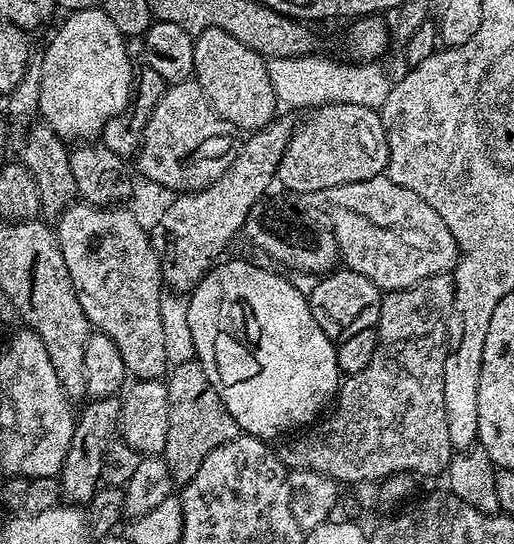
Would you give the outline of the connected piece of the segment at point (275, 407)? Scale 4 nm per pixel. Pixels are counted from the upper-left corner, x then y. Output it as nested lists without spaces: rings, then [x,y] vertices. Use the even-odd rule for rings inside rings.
[[[230,259],[219,261],[206,272],[193,291],[189,292],[186,312],[188,313],[188,329],[192,329],[192,345],[194,353],[199,363],[201,363],[204,373],[208,373],[208,381],[220,393],[220,401],[224,401],[224,409],[232,413],[232,421],[236,421],[239,432],[247,435],[254,435],[257,439],[274,441],[281,431],[286,431],[289,427],[302,429],[315,422],[331,406],[332,400],[338,393],[340,380],[343,378],[342,371],[338,368],[338,348],[335,340],[329,339],[316,325],[316,317],[312,317],[310,312],[310,300],[289,278],[277,275],[274,271],[269,271],[266,267],[257,267],[254,263],[249,263],[246,259]]]

